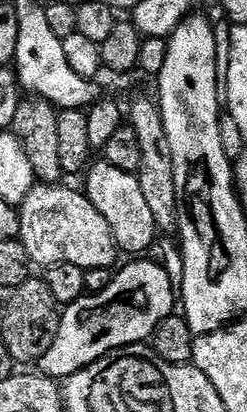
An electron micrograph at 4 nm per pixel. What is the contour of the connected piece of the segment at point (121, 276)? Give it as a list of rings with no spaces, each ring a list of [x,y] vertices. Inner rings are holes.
[[[134,258],[129,261],[131,264],[124,265],[123,263],[113,273],[113,280],[106,290],[94,295],[81,296],[75,304],[65,305],[56,338],[52,346],[48,346],[48,352],[41,358],[41,375],[59,382],[65,381],[72,374],[79,372],[81,368],[87,368],[92,362],[114,352],[117,348],[126,348],[129,344],[140,344],[153,337],[158,323],[175,311],[176,284],[175,281],[174,284],[170,281],[169,274],[160,265],[153,264],[152,261],[146,259],[150,258]]]

